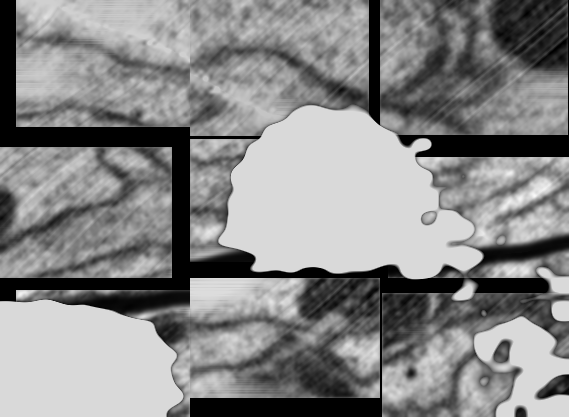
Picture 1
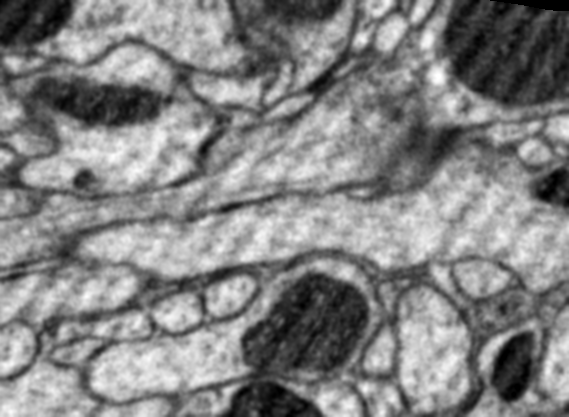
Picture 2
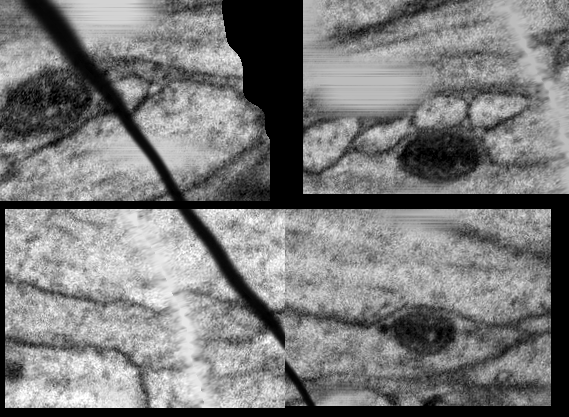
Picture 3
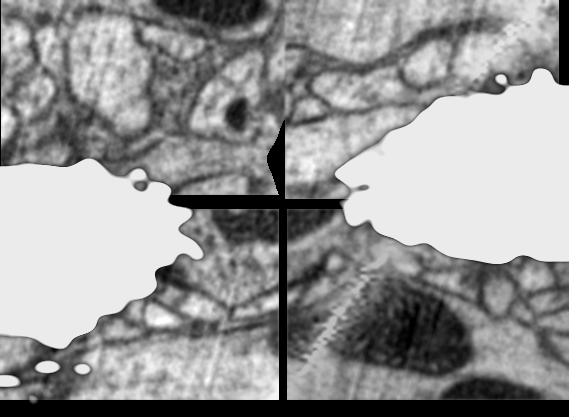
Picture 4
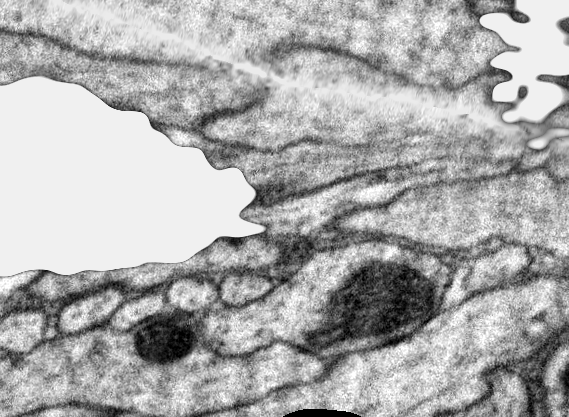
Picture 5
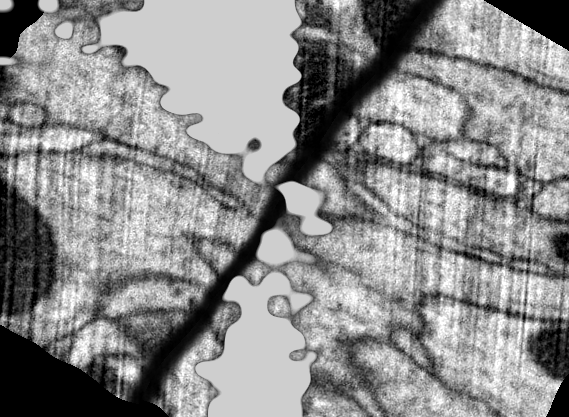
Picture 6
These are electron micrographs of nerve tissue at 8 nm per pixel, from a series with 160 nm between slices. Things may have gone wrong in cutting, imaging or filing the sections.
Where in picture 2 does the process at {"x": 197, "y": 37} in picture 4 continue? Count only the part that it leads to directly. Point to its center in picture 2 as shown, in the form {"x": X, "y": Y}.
{"x": 480, "y": 281}

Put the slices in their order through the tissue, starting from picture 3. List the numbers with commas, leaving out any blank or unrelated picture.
3, 5, 1, 6, 2, 4

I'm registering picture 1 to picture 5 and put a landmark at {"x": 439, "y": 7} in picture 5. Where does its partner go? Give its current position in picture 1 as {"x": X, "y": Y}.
{"x": 448, "y": 26}

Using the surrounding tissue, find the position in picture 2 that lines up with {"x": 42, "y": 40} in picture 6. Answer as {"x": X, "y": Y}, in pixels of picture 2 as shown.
{"x": 568, "y": 246}

